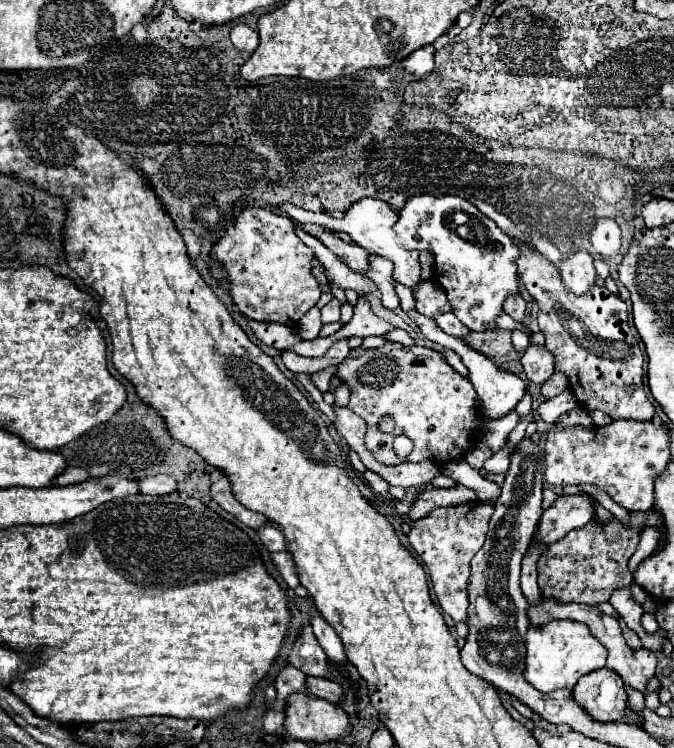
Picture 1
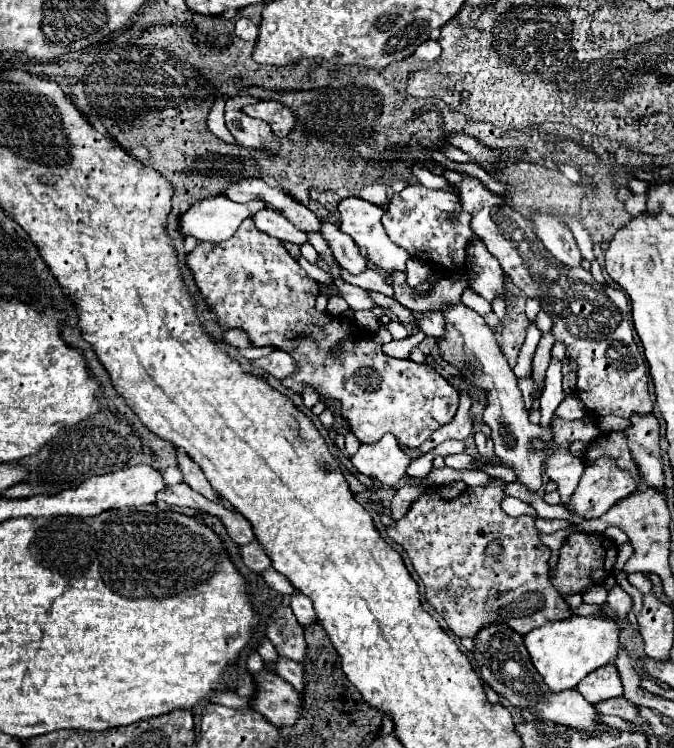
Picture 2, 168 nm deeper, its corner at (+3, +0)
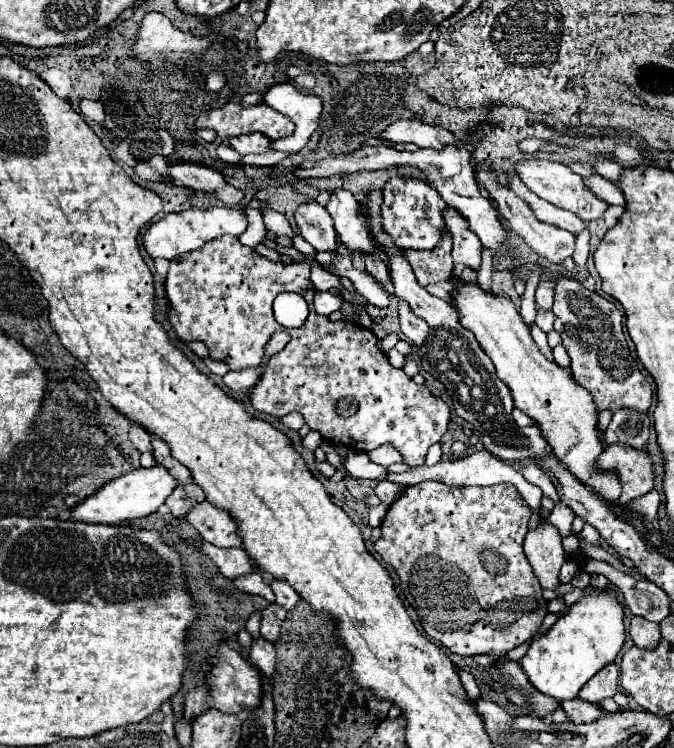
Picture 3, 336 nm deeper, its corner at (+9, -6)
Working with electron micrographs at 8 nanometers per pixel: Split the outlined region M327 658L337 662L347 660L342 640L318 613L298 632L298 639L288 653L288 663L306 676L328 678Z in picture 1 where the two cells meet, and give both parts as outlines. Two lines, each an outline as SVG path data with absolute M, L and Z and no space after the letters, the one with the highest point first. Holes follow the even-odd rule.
M318 613L311 617L309 625L314 632L314 636L316 636L316 640L318 640L318 644L326 652L327 658L337 662L347 660L342 640L321 614Z
M309 624L298 632L298 639L288 653L288 663L306 676L328 678L330 667L326 652L318 644Z

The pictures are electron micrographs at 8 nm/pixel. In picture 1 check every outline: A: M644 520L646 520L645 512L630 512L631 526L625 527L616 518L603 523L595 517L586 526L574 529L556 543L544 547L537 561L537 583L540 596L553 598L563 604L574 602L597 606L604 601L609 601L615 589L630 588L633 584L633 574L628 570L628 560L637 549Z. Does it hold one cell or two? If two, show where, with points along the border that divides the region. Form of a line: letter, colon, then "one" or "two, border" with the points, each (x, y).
A: one

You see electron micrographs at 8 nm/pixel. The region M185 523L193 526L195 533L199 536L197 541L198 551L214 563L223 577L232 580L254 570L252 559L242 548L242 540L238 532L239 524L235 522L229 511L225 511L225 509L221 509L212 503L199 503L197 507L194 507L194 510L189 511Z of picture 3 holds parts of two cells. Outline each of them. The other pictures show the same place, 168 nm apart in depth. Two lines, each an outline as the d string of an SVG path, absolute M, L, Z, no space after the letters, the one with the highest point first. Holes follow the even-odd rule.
M199 503L189 511L185 523L193 526L195 533L204 541L220 548L242 548L239 536L239 524L235 522L229 511L212 503Z
M199 538L198 551L206 555L226 579L236 579L254 570L252 559L244 548L220 548Z

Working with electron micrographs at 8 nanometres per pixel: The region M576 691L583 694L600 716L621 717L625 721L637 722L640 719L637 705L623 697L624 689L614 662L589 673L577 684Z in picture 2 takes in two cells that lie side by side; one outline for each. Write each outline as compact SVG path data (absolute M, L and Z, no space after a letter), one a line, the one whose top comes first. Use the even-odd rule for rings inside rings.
M614 662L589 673L577 684L576 691L582 693L583 697L586 697L592 705L621 697L624 693L619 672L617 672Z
M623 696L602 701L602 703L594 706L595 709L598 709L601 717L602 715L617 716L629 722L637 722L640 719L637 705L633 705L631 701L627 701Z

